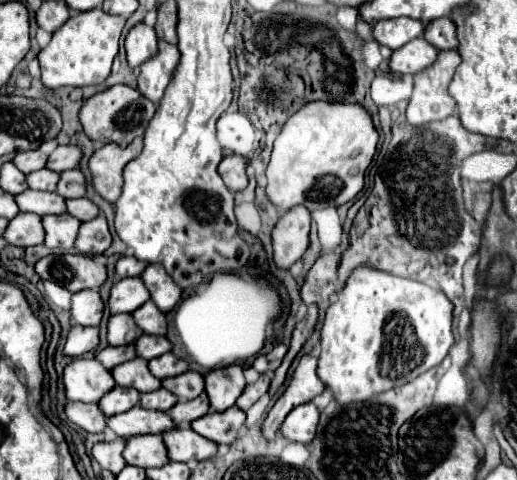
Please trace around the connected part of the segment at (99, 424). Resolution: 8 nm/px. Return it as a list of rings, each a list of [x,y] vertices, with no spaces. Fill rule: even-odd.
[[[66,403],[66,417],[88,433],[102,433],[106,417],[96,403]]]

